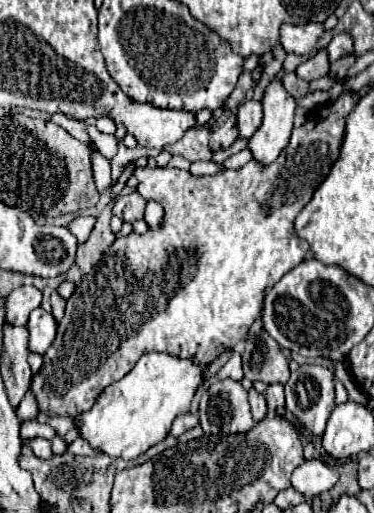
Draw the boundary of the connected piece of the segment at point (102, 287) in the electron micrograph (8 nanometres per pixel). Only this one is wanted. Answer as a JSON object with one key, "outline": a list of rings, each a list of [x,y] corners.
{"outline":[[[351,91],[311,113],[305,125],[299,127],[299,131],[295,129],[299,137],[293,137],[289,143],[289,163],[287,157],[285,163],[281,161],[283,157],[279,157],[271,165],[261,165],[251,159],[241,169],[225,169],[219,175],[205,177],[193,177],[189,171],[169,167],[135,169],[133,174],[139,179],[137,191],[145,199],[163,205],[163,223],[143,235],[131,231],[125,237],[117,237],[103,253],[103,259],[83,277],[81,285],[77,285],[67,299],[65,317],[61,321],[61,349],[57,349],[55,359],[51,357],[53,371],[41,369],[31,381],[39,411],[47,415],[77,417],[97,401],[107,385],[127,375],[145,353],[169,353],[173,357],[197,361],[197,365],[203,367],[243,341],[263,309],[267,289],[281,279],[281,273],[299,265],[309,251],[309,245],[293,235],[293,221],[311,201],[313,181],[317,189],[327,177],[327,169],[337,161],[345,117],[353,111],[355,103],[357,95]]]}

